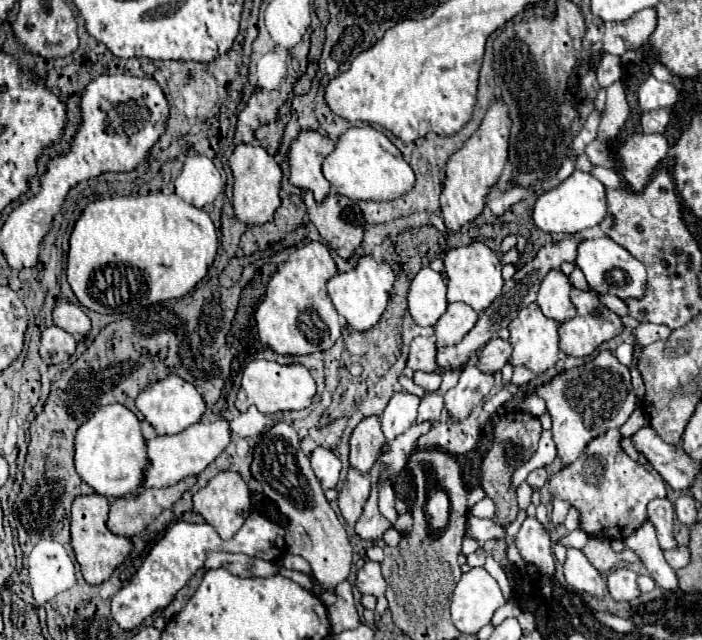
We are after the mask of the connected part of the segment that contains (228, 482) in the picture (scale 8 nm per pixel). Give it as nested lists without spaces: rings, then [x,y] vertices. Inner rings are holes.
[[[220,472],[208,482],[206,488],[194,494],[194,510],[202,514],[202,518],[214,526],[224,540],[230,540],[250,514],[250,488],[236,472]]]

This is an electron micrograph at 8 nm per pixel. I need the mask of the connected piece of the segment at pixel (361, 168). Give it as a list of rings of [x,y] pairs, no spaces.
[[[372,126],[346,130],[336,144],[336,150],[324,160],[324,176],[332,184],[336,194],[350,200],[374,200],[388,202],[408,194],[414,188],[416,174],[402,158],[400,150],[386,138],[386,134]]]

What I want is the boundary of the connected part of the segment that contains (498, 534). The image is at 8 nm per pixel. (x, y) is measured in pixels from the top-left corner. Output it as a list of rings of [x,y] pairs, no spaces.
[[[468,516],[468,520],[466,520],[466,536],[474,538],[478,542],[486,542],[486,540],[492,540],[492,538],[502,538],[504,528],[500,528],[494,520]]]

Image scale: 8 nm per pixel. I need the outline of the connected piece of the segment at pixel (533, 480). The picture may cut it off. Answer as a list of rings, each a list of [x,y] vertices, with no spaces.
[[[538,468],[538,470],[530,472],[526,482],[530,484],[530,488],[532,488],[532,490],[540,490],[540,488],[546,484],[546,470],[544,470],[544,468]]]

